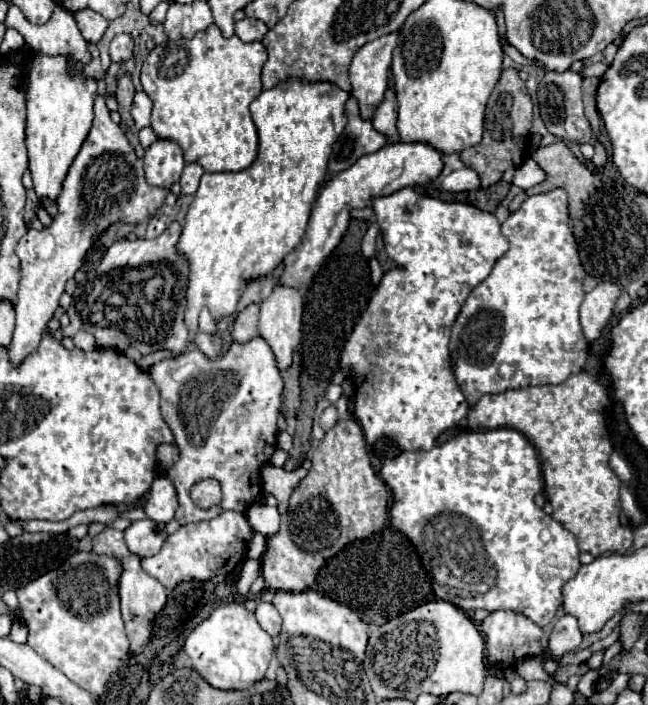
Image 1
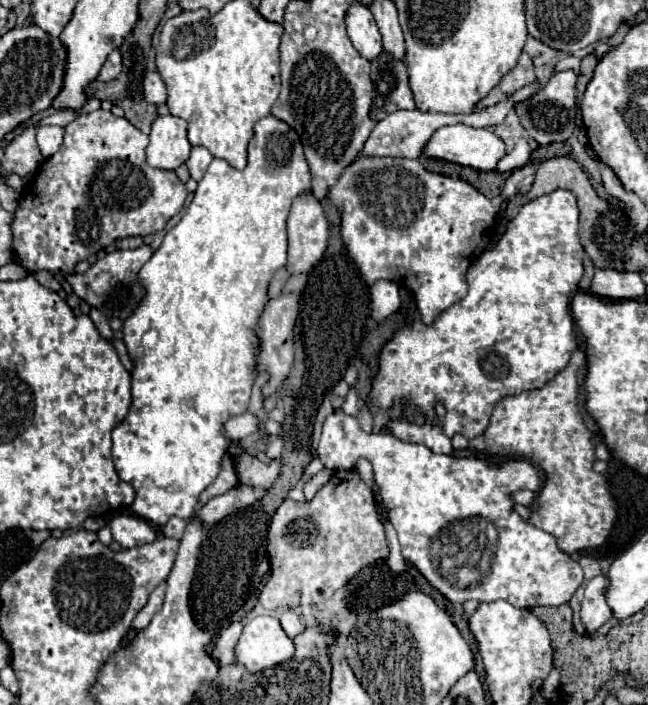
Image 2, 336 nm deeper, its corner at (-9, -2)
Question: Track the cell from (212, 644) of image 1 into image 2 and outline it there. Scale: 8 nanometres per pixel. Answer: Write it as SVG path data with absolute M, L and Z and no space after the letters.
M256 617L250 623L244 625L244 631L234 647L234 663L246 667L250 673L260 673L268 667L274 667L282 661L288 661L294 655L292 641L284 635L284 629L280 627L276 617Z

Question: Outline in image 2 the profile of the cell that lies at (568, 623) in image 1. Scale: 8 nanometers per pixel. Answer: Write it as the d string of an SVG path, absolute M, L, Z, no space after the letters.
M598 575L592 581L588 581L584 591L580 617L588 635L592 635L612 617L612 611L604 599L604 583L608 583L608 579L604 579L604 575Z

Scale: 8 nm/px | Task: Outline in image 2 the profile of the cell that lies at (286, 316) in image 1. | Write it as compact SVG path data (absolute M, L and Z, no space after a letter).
M312 193L300 195L292 203L288 217L288 263L290 275L310 271L324 255L328 241L328 221L322 205Z

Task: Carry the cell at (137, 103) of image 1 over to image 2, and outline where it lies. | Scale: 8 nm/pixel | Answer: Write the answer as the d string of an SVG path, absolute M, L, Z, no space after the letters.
M156 71L144 75L144 99L152 105L166 103L166 85Z

